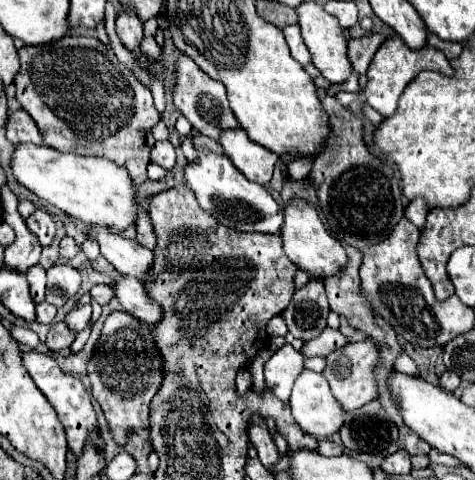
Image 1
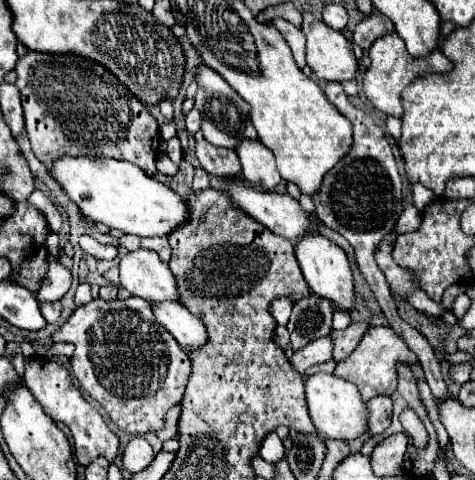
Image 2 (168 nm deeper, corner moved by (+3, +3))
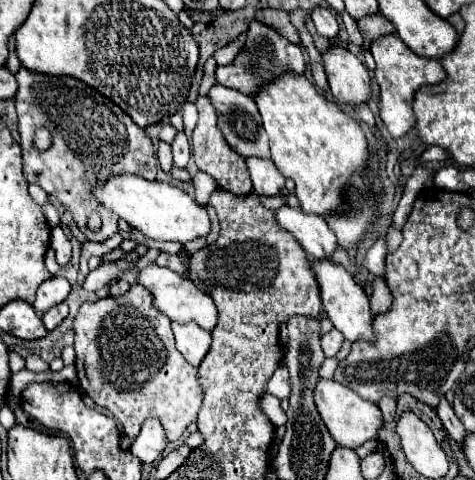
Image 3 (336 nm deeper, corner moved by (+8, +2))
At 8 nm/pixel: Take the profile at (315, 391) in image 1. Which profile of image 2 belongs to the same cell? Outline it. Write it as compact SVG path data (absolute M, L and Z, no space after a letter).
M325 372L311 374L305 378L305 400L307 400L311 422L323 438L353 440L353 438L365 434L367 408L357 392L357 386L353 386L351 382L345 382L343 378L337 378L333 374L325 374Z

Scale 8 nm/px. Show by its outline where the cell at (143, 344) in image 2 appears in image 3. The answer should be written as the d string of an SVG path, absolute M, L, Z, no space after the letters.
M134 285L122 297L106 297L96 303L84 303L74 319L76 331L76 371L82 389L94 399L96 405L106 407L120 423L120 447L126 451L134 437L140 433L140 427L146 419L156 417L164 423L168 431L168 441L178 441L182 433L188 429L192 421L196 421L198 409L204 399L204 391L198 381L198 369L194 369L176 349L174 335L170 329L170 321L164 313L160 313L154 303L150 291Z

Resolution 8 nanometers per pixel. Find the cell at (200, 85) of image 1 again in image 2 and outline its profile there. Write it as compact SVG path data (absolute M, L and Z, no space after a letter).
M197 66L195 82L201 88L201 92L195 94L195 108L201 112L201 132L207 142L215 146L235 148L241 138L257 138L257 132L249 120L249 106L217 72L207 66Z

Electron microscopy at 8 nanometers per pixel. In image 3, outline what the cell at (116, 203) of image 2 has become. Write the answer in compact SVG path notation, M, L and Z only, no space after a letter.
M120 175L98 185L94 197L120 219L126 219L134 229L158 241L178 241L188 243L210 233L210 217L204 207L200 207L188 193L180 187L162 181L146 181L136 175Z

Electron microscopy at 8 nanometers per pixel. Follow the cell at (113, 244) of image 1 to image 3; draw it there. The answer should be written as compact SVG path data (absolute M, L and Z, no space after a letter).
M148 265L144 271L140 271L140 285L144 285L152 295L154 295L154 305L166 313L172 321L176 323L190 323L194 321L200 325L204 331L212 331L218 323L218 311L212 303L212 297L200 291L190 279L180 277L178 273L158 267L158 265Z

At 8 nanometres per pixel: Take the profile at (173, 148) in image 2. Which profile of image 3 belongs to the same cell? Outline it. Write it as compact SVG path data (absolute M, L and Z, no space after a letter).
M178 133L172 143L172 153L174 153L174 165L176 167L186 167L190 159L190 141L184 133Z

